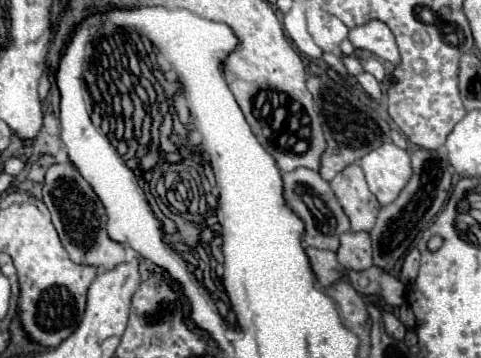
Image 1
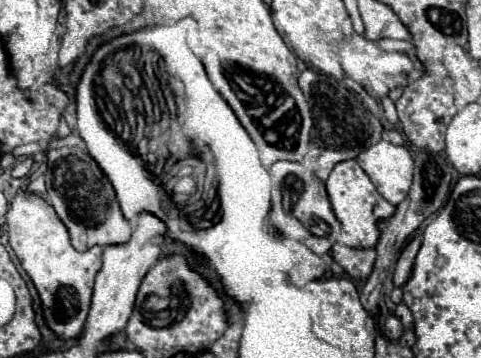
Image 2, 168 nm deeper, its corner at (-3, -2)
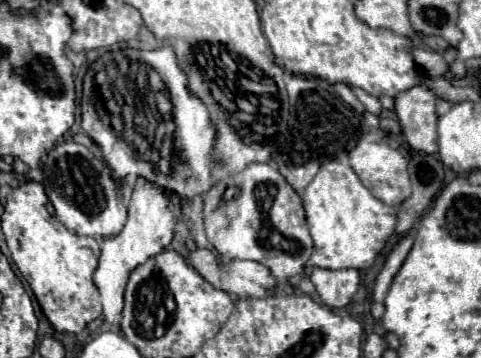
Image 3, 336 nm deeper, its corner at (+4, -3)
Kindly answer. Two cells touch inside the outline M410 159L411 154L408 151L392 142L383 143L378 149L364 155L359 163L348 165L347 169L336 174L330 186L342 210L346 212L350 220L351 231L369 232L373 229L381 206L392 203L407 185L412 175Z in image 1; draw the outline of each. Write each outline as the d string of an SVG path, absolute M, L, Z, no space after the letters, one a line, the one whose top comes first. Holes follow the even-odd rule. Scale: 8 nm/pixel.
M392 142L383 143L360 159L358 164L364 172L370 192L381 206L392 203L407 185L412 175L410 159L408 151Z
M359 164L348 165L347 169L336 174L330 186L350 220L350 230L371 231L376 224L381 205L376 196L370 192Z

